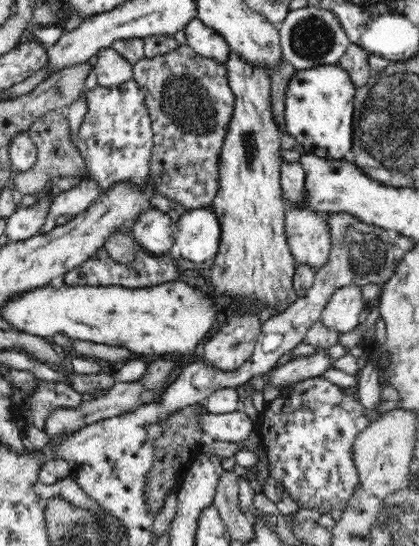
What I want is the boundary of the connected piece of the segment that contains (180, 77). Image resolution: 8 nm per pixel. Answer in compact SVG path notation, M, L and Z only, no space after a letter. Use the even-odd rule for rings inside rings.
M179 45L167 54L153 58L144 56L133 68L133 79L145 93L146 107L153 124L153 148L148 181L155 187L155 192L179 202L182 208L191 210L207 206L213 202L219 190L218 156L235 106L235 95L228 85L224 63L199 56L189 45Z

